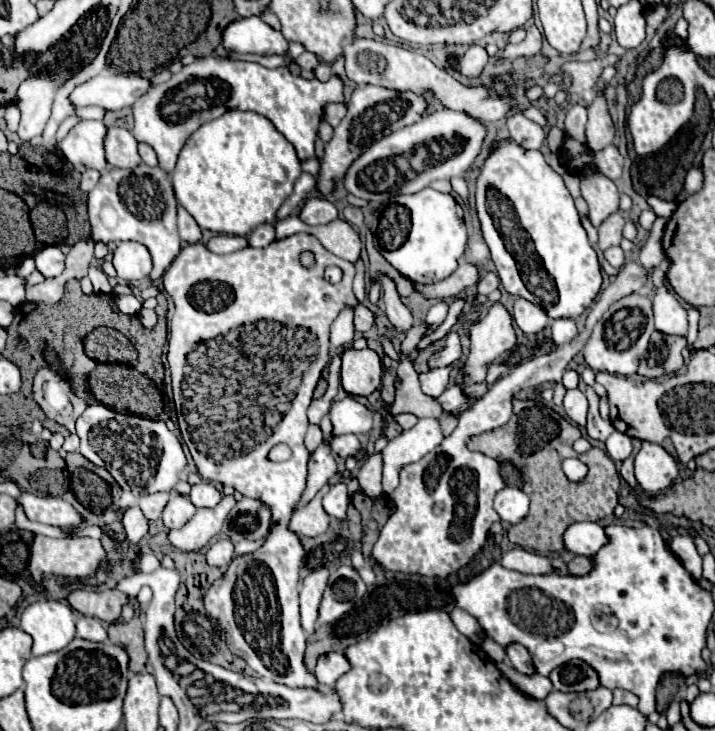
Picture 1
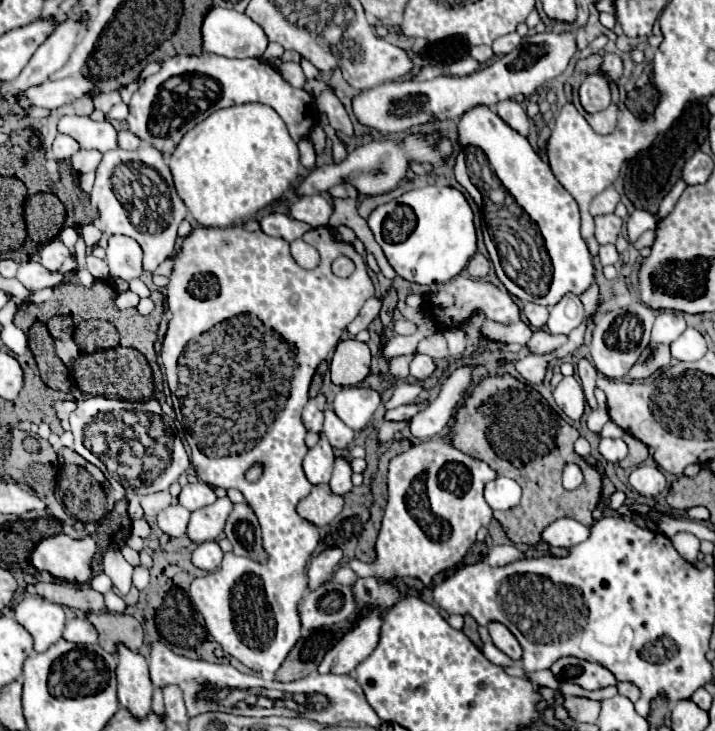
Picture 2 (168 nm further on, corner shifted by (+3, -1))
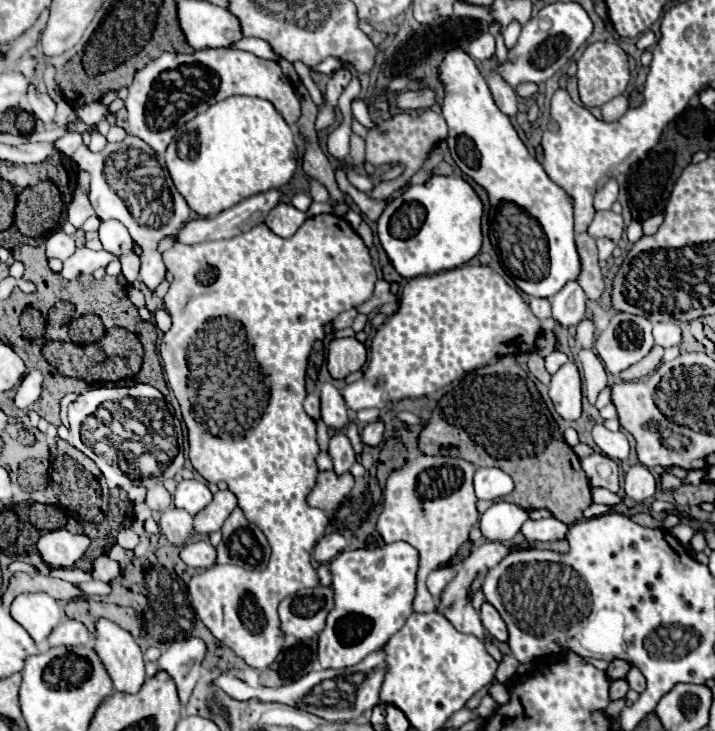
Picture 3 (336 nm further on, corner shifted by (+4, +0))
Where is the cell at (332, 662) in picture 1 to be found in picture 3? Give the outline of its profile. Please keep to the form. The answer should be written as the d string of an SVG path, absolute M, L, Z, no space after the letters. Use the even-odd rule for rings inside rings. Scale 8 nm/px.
M406 542L386 544L374 550L344 550L332 562L332 584L336 606L328 614L326 628L320 634L318 642L318 660L322 668L348 668L364 660L370 652L382 648L390 636L394 636L406 622L412 612L412 598L416 592L416 570L418 570L418 552Z

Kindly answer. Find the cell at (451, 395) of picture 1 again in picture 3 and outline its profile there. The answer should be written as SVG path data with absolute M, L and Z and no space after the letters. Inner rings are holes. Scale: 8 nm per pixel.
M378 420L378 422L372 422L368 424L364 430L362 430L362 442L370 444L370 446L376 446L380 444L384 434L384 422Z

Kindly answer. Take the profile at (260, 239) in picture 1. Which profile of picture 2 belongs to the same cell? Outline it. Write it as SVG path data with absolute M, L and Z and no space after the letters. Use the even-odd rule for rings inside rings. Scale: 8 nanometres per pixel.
M267 213L261 217L261 229L271 235L271 237L281 237L285 241L295 241L299 237L303 237L303 233L307 233L311 227L303 221L297 221L285 213Z

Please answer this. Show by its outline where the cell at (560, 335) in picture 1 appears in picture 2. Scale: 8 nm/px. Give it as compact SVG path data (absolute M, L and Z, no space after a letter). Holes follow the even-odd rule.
M567 293L557 305L549 307L547 327L551 333L571 333L585 319L585 309L575 293Z

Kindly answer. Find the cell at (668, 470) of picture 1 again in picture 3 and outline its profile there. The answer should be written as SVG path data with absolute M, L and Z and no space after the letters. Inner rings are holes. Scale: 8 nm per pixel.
M636 464L626 472L626 480L624 480L626 496L636 502L644 502L652 498L656 492L656 486L658 486L656 476L642 464Z

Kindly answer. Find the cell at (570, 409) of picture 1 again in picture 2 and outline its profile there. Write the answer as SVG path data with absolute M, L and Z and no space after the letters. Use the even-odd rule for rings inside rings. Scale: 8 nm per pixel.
M573 375L563 377L563 381L553 389L553 399L569 419L573 419L573 421L581 419L583 407L585 407L585 397L583 397L583 389L581 389L581 383L577 381L577 377L573 377Z

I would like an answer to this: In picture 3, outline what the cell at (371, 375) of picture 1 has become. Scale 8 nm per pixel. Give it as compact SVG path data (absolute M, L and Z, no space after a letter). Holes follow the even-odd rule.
M334 338L328 346L328 372L332 378L346 378L366 362L366 348L356 338Z

